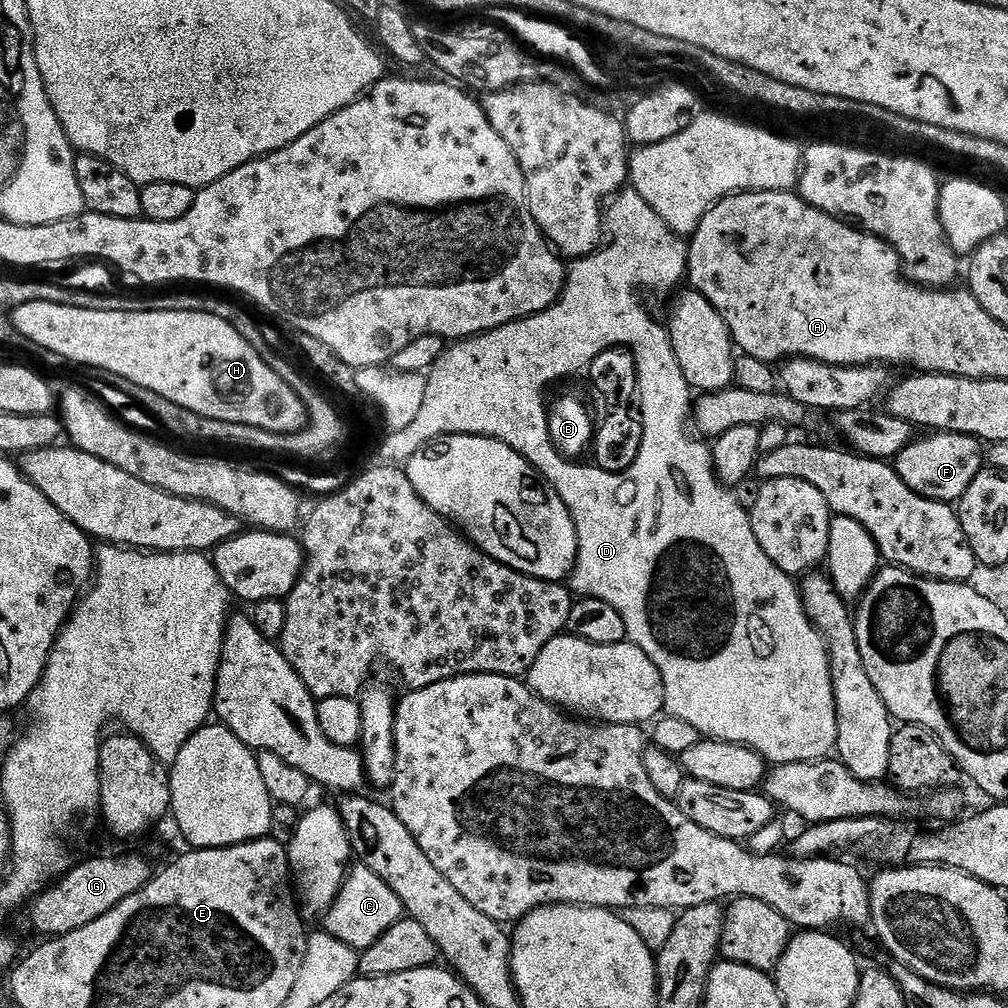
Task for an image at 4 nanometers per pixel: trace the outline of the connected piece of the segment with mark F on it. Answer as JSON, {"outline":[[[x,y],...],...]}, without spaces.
{"outline":[[[937,432],[924,434],[921,438],[913,439],[902,454],[894,461],[896,473],[914,490],[914,494],[922,494],[922,498],[937,500],[943,504],[955,505],[970,490],[970,482],[978,478],[978,474],[986,467],[986,448],[981,441],[966,434],[953,432]]]}

